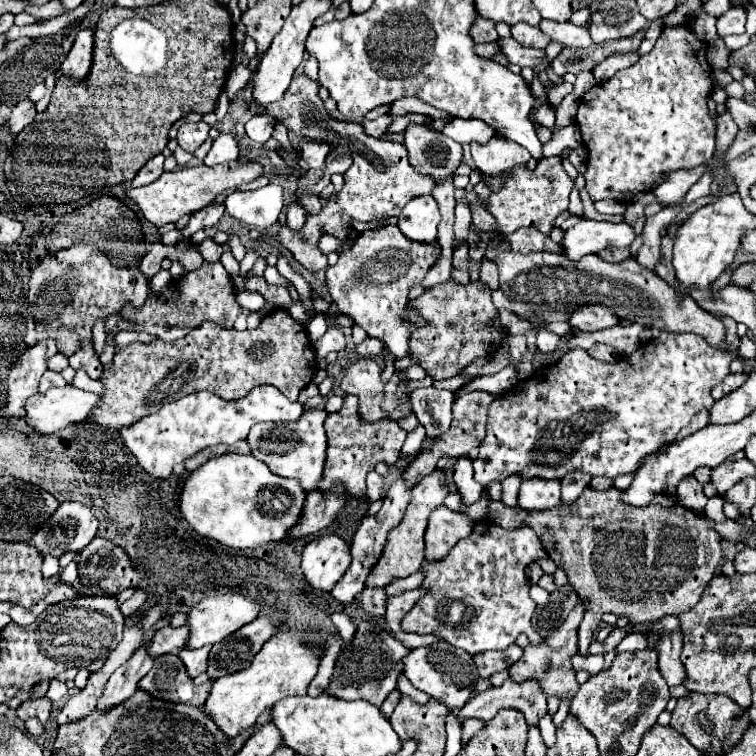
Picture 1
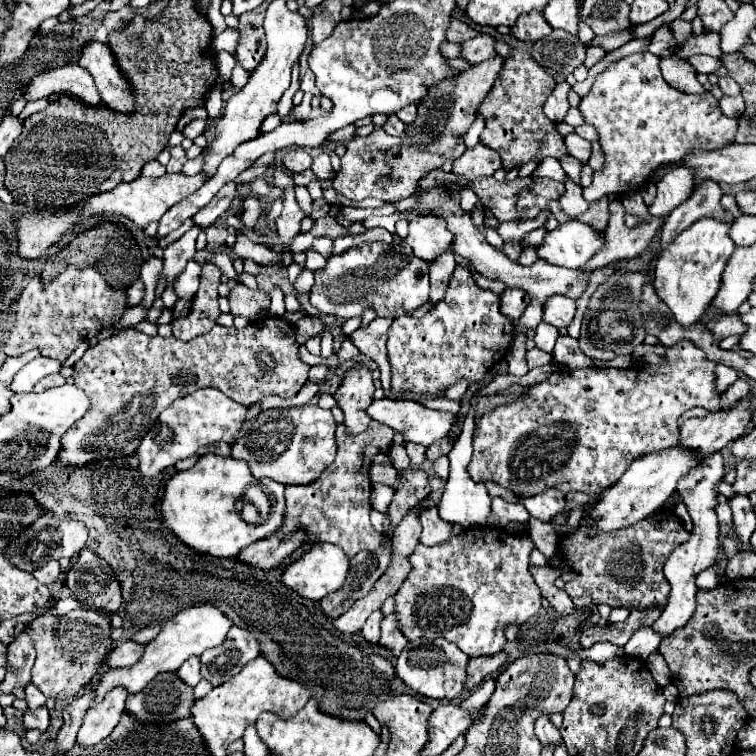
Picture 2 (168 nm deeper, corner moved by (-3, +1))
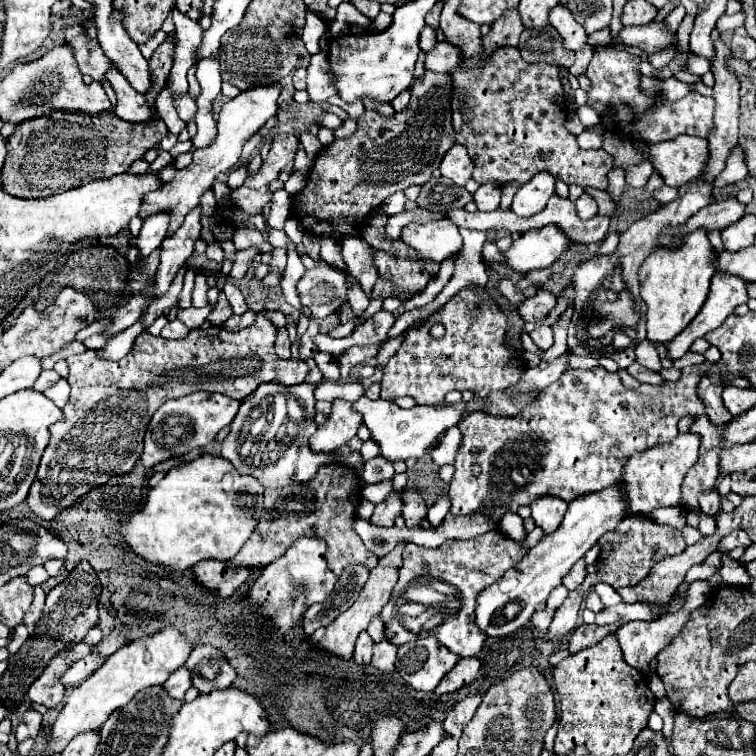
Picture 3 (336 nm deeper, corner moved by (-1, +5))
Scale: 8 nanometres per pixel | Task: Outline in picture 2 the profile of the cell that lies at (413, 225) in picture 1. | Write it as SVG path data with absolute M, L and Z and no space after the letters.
M418 214L410 220L410 232L404 242L414 254L426 262L432 262L438 254L446 252L452 244L452 232L446 230L446 222L434 214Z

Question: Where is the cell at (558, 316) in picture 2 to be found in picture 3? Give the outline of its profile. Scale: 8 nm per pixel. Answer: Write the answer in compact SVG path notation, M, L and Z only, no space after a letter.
M538 290L532 298L524 298L516 308L524 322L540 322L556 306L556 296L546 290Z

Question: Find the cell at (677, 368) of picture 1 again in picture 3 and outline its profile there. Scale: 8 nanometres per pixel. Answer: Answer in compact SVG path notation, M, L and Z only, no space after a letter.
M596 366L592 370L568 370L560 380L550 384L550 388L542 390L516 418L500 420L484 412L472 412L458 424L462 444L454 460L456 472L448 488L448 498L452 502L450 512L454 516L478 512L490 516L494 524L500 524L504 514L518 512L520 506L530 506L540 496L558 496L570 502L578 496L608 488L620 478L626 460L634 452L674 440L678 434L676 424L682 416L698 416L704 412L704 404L696 396L698 382L698 368L690 366L682 370L676 382L664 382L664 386L642 384L636 390L628 390L622 386L616 372Z

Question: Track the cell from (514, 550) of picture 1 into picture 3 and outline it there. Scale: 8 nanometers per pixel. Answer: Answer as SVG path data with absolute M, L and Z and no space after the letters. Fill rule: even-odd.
M500 530L486 532L482 536L476 536L472 540L446 540L438 548L424 548L418 544L406 544L404 546L404 566L400 568L400 580L396 588L392 590L392 596L384 610L380 612L380 618L384 622L384 634L386 640L394 646L402 646L410 640L416 640L418 636L436 636L442 646L446 646L450 652L454 652L460 658L476 656L486 640L486 634L480 632L480 628L474 624L474 608L476 608L476 596L482 592L486 586L494 584L508 568L520 562L524 556L524 550L506 534ZM410 584L420 584L420 586L430 586L430 590L444 590L444 602L442 602L442 622L434 626L432 630L420 630L418 634L410 632L402 624L402 616L398 612L398 604L404 596L406 586Z

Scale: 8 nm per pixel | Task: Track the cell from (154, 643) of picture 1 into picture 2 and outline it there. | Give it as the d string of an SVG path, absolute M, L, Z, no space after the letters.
M126 640L126 642L120 642L104 662L110 664L112 668L124 668L128 664L136 664L136 660L140 660L140 652L144 652L144 644Z

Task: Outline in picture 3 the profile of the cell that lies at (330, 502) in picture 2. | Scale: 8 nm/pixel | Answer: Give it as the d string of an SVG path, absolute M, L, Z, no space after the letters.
M342 464L320 468L316 476L304 484L304 494L300 492L300 498L290 494L286 496L284 490L266 488L264 490L266 512L262 512L262 520L256 524L250 540L246 540L246 544L240 548L238 556L230 558L226 564L250 570L264 568L272 560L280 558L294 540L304 536L316 536L326 540L328 546L326 562L330 564L330 570L334 574L340 576L346 566L354 564L362 564L364 568L372 570L378 564L378 558L366 550L360 536L352 530L358 502L360 502L360 480L354 470Z

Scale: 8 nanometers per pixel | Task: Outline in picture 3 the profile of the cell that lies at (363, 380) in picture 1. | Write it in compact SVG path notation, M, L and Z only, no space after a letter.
M336 400L332 404L332 414L326 424L318 426L314 436L310 438L310 448L314 452L338 452L350 438L356 436L358 426L362 424L362 416L350 408L348 402Z

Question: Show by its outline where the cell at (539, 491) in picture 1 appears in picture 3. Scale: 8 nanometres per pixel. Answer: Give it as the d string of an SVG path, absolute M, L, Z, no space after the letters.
M544 496L540 500L534 500L532 508L532 518L538 528L542 528L544 534L554 532L558 524L562 522L562 516L566 514L566 502L554 498L554 496Z

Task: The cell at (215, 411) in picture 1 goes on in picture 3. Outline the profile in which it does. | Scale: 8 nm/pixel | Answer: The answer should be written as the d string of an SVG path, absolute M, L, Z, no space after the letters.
M194 392L184 398L164 402L152 416L146 430L144 454L140 458L144 468L150 470L154 464L162 460L178 458L182 454L188 454L194 448L204 448L208 442L214 440L220 428L228 426L234 420L238 406L240 406L238 400L232 400L222 394L210 394L210 392Z

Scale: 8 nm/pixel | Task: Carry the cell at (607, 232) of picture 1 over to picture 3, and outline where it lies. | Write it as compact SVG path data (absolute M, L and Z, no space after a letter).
M544 226L522 234L512 246L502 252L502 266L518 274L528 274L532 270L542 270L552 266L562 252L568 248L570 240L556 226Z

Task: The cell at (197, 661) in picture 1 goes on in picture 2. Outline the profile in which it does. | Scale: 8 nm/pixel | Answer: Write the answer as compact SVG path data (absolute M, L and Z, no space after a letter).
M196 656L188 658L176 674L178 674L186 684L196 686L196 684L200 682L200 678L202 678L202 676L200 676L200 658L196 658Z

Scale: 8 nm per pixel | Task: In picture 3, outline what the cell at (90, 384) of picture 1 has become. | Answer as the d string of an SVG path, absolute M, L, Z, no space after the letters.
M62 378L54 386L47 389L45 395L62 409L68 402L70 389L67 380Z

